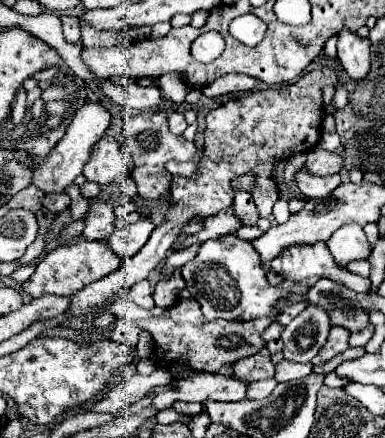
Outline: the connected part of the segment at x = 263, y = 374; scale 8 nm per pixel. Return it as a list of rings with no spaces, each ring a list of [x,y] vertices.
[[[263,348],[261,352],[235,362],[235,378],[241,382],[255,382],[255,380],[267,380],[273,378],[275,366],[269,358],[269,350]]]

